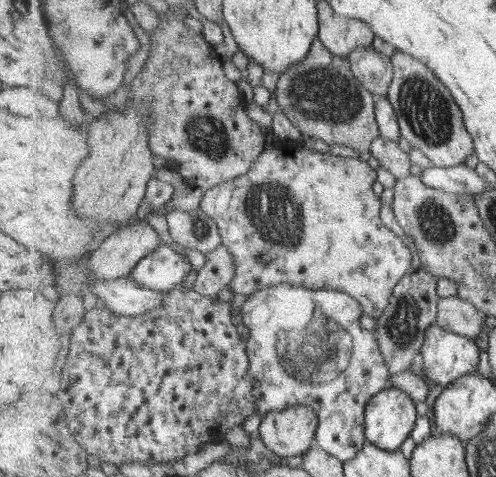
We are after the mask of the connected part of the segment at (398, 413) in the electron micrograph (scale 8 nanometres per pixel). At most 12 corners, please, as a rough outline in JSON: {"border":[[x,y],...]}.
{"border":[[395,385],[365,412],[368,441],[401,448],[418,419],[412,397]]}

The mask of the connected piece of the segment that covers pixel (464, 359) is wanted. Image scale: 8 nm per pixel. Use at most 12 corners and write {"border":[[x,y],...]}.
{"border":[[433,324],[421,357],[426,378],[444,388],[476,373],[480,348]]}

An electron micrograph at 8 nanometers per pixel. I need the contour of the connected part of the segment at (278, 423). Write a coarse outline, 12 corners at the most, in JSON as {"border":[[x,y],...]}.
{"border":[[309,406],[261,416],[260,440],[281,458],[317,443]]}

